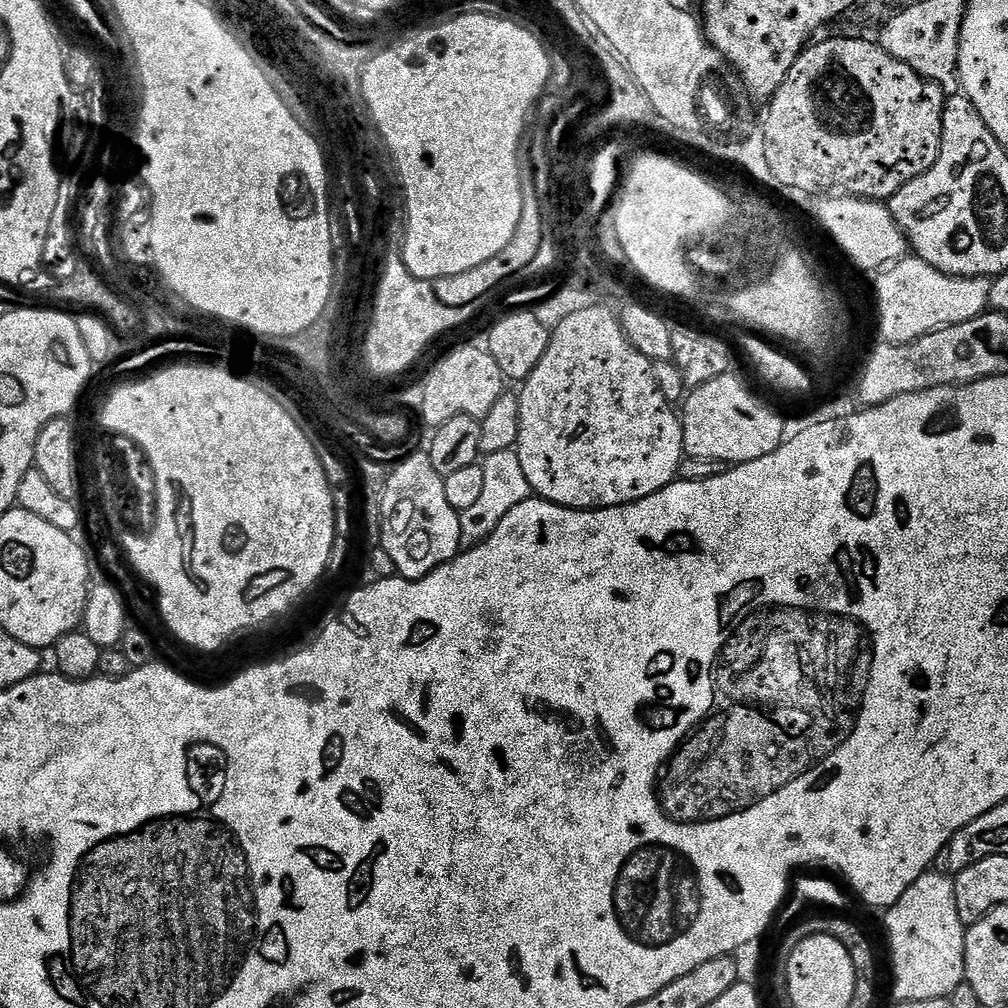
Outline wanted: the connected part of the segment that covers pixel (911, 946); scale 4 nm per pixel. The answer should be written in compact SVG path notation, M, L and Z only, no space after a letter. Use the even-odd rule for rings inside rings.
M929 870L898 898L893 908L887 909L884 924L888 927L888 944L892 947L892 972L896 975L896 985L892 992L901 1002L913 1000L943 1000L951 997L960 984L965 983L964 967L966 966L966 925L958 918L958 902L954 902L955 879L943 871Z

